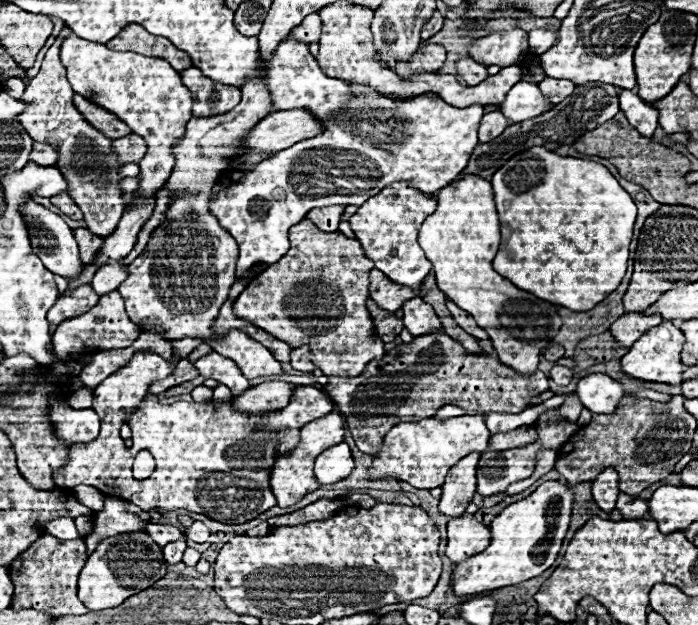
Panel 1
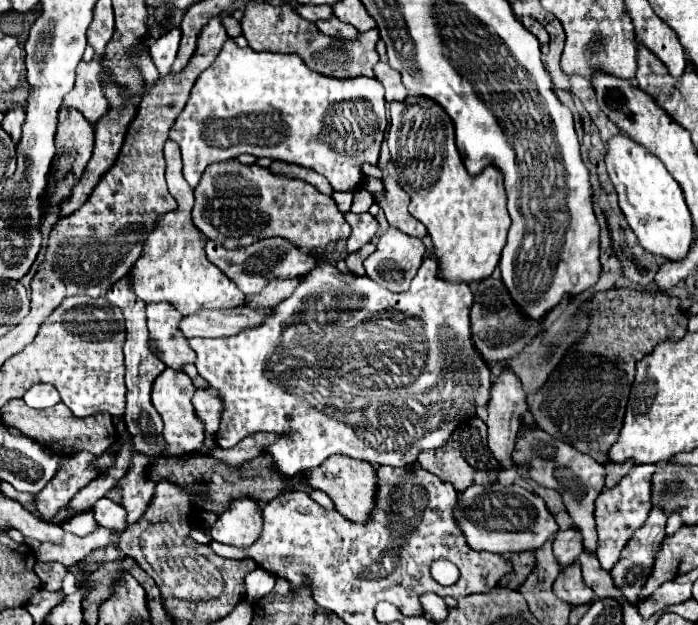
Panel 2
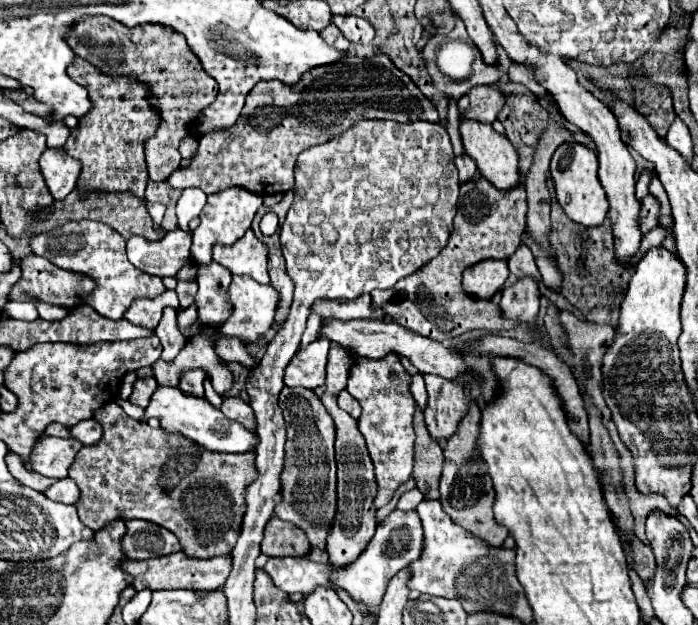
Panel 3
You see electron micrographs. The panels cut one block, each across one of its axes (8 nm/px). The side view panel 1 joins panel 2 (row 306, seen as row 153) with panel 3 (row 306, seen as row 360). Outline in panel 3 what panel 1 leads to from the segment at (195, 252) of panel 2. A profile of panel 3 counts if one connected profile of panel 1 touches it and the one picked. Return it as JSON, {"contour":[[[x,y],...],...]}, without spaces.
{"contour":[[[234,276],[228,294],[230,294],[230,300],[232,300],[232,306],[234,306],[232,316],[222,326],[206,326],[206,332],[208,334],[224,332],[228,336],[240,338],[242,342],[256,342],[260,336],[264,336],[264,332],[270,330],[270,326],[274,322],[274,312],[276,312],[278,302],[280,302],[278,292],[272,286],[262,286],[248,276]]]}

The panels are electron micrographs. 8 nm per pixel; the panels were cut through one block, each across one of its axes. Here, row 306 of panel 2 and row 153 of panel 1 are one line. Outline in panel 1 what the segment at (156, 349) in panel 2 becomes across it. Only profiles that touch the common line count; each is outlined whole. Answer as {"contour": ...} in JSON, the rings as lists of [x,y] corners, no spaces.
{"contour":[[[70,32],[62,42],[60,62],[68,70],[68,80],[76,94],[82,94],[90,102],[116,114],[148,144],[148,152],[140,160],[140,188],[126,194],[124,200],[130,204],[136,196],[150,196],[156,192],[172,172],[172,146],[176,146],[176,140],[184,136],[186,124],[192,118],[192,94],[182,84],[180,74],[162,58],[136,52],[116,52],[106,48],[106,44],[88,42],[74,32]]]}

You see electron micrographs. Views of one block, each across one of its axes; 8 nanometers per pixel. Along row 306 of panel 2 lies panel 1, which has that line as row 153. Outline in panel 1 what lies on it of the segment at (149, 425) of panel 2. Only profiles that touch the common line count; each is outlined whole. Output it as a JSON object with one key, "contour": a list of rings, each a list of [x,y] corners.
{"contour":[[[130,134],[128,138],[114,140],[112,148],[118,152],[118,158],[122,162],[140,162],[140,158],[144,158],[144,154],[146,154],[144,138],[136,136],[136,134]]]}

